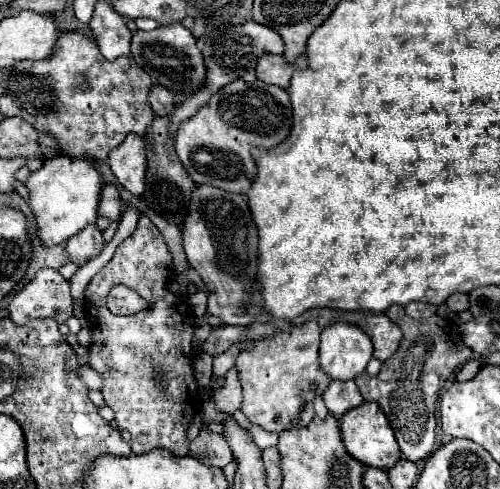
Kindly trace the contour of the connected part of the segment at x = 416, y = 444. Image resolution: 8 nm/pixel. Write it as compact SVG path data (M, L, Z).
M393 305L385 313L401 327L403 341L395 355L383 363L377 377L361 373L355 383L365 401L375 401L381 411L385 411L403 457L409 461L421 461L429 457L435 447L435 411L441 389L449 377L455 375L473 357L473 351L467 349L461 341L457 325L445 321L439 315L425 321L415 321L405 315L401 305Z

